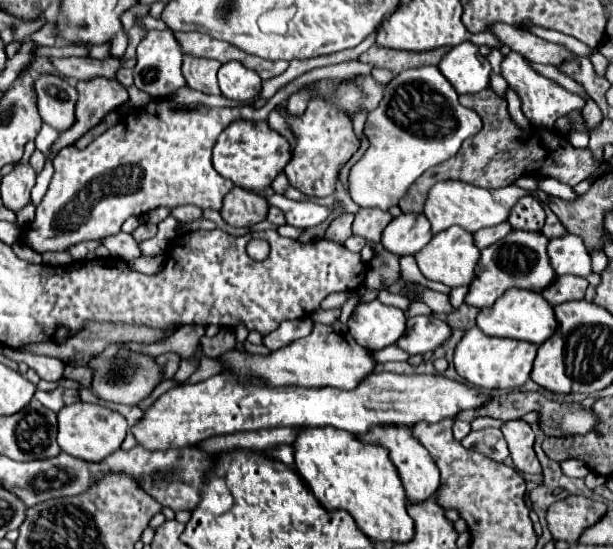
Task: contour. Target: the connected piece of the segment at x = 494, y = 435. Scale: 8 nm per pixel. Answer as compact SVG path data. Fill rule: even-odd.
M481 429L481 431L471 431L463 441L467 449L479 451L495 461L505 461L509 457L507 443L503 439L501 429Z

